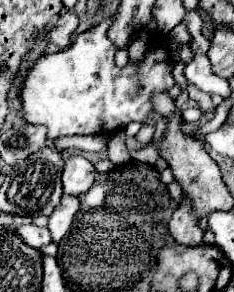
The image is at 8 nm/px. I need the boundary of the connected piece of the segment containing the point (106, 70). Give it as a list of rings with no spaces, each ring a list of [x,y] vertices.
[[[115,16],[103,18],[97,26],[79,34],[67,50],[41,56],[29,70],[21,90],[25,120],[45,124],[51,140],[75,134],[111,134],[129,122],[145,124],[155,114],[153,94],[175,86],[167,36],[159,36],[141,60],[129,60],[123,68],[115,66],[113,54],[117,50],[107,38],[113,22]]]

